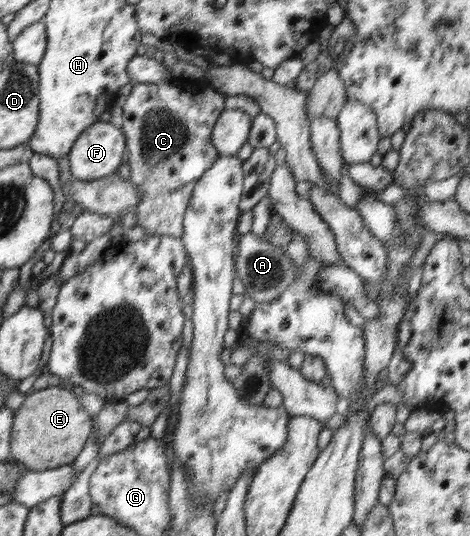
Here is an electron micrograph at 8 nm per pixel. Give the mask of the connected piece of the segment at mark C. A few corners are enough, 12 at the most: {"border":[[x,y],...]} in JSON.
{"border":[[133,83],[122,112],[146,235],[180,237],[227,95]]}

